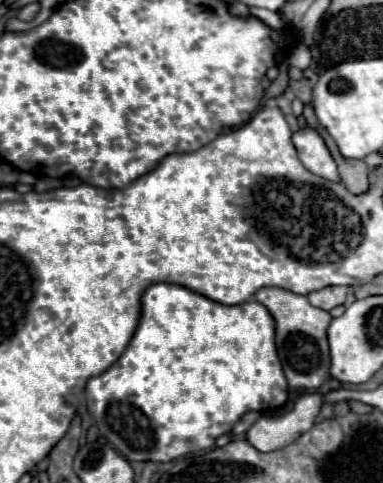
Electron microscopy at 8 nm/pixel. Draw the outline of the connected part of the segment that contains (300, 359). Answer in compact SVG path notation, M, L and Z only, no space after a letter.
M262 288L256 292L254 298L264 304L276 320L276 346L288 380L288 392L294 394L296 390L302 390L306 394L318 390L330 376L330 350L326 328L332 316L326 310L312 306L306 296L298 296L282 288Z

